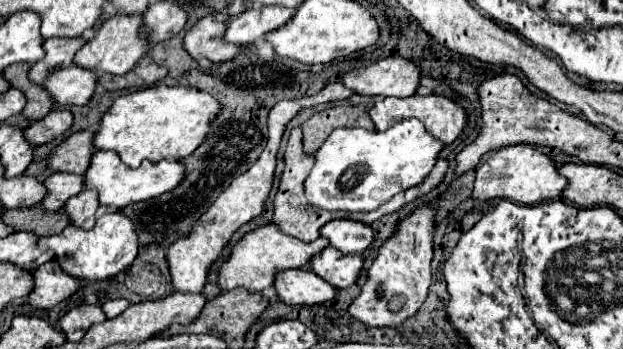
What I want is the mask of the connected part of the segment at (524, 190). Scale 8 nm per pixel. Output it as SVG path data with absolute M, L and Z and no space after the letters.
M514 145L490 153L482 161L482 165L476 169L476 183L474 183L472 197L482 201L500 197L516 203L542 203L562 195L566 187L568 181L558 173L554 159L550 159L546 153L538 151L532 145Z

